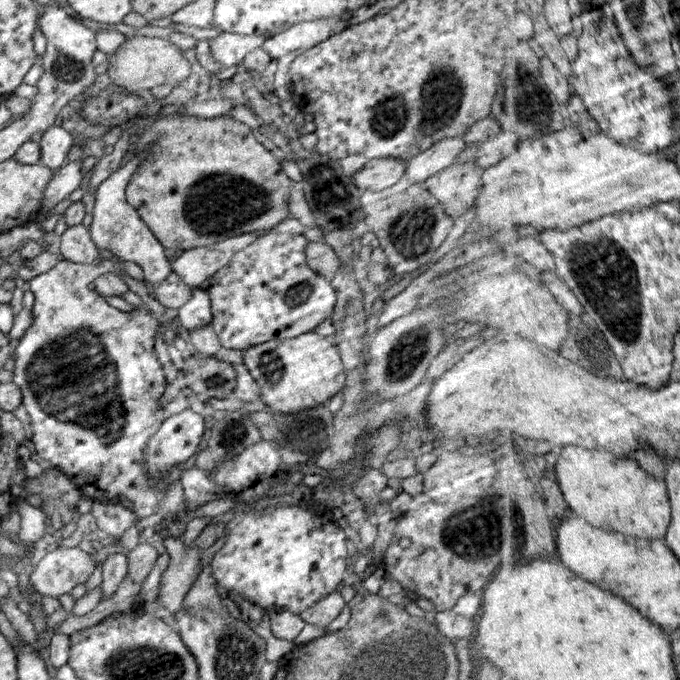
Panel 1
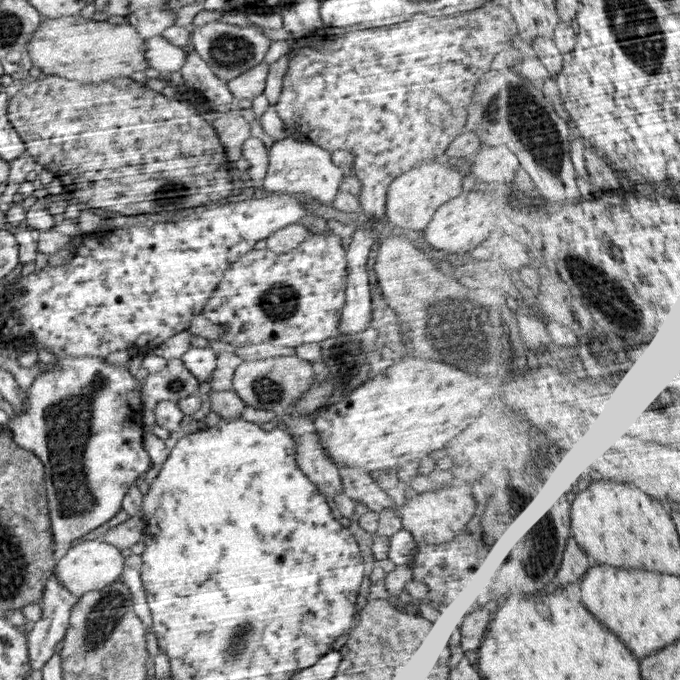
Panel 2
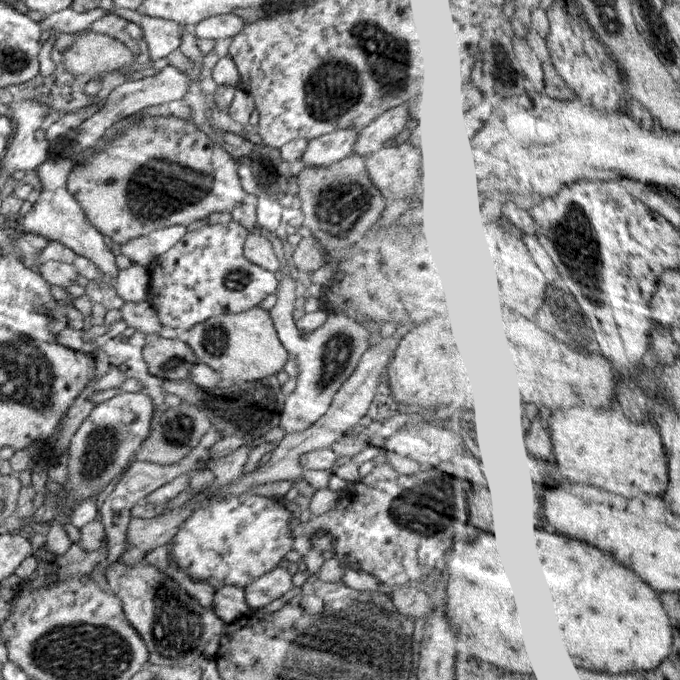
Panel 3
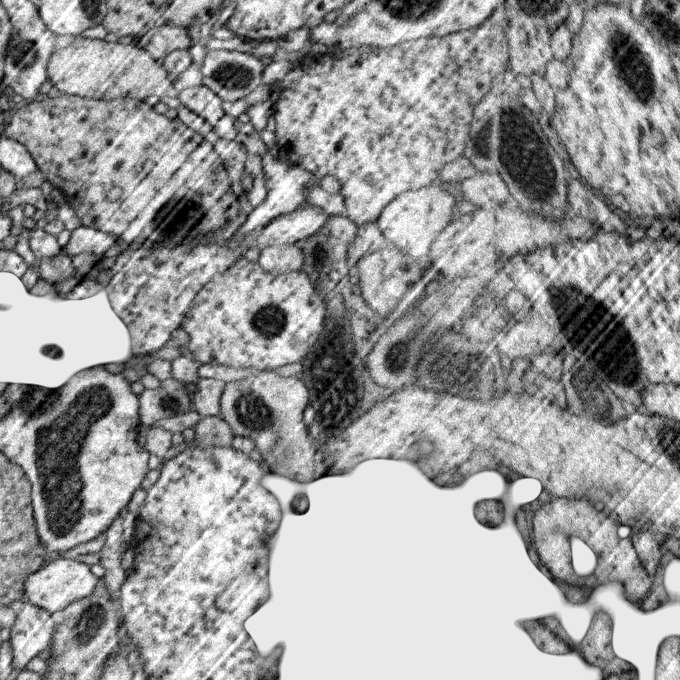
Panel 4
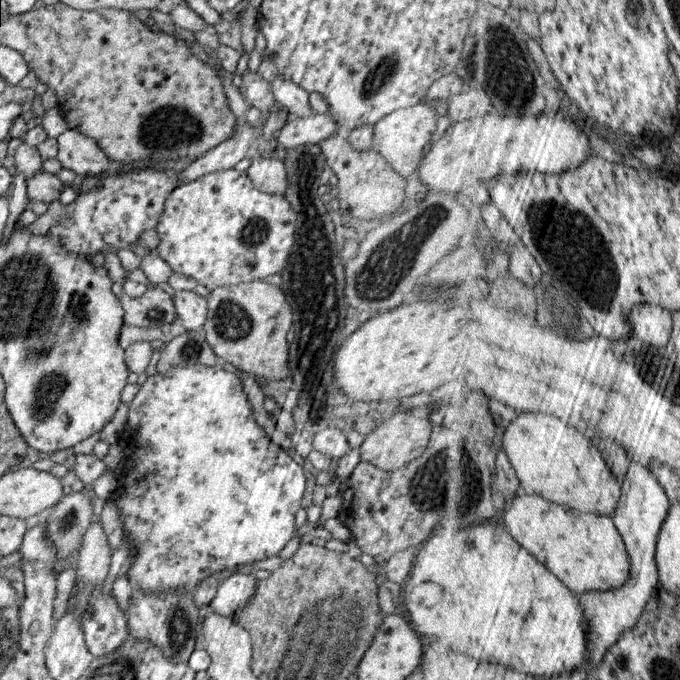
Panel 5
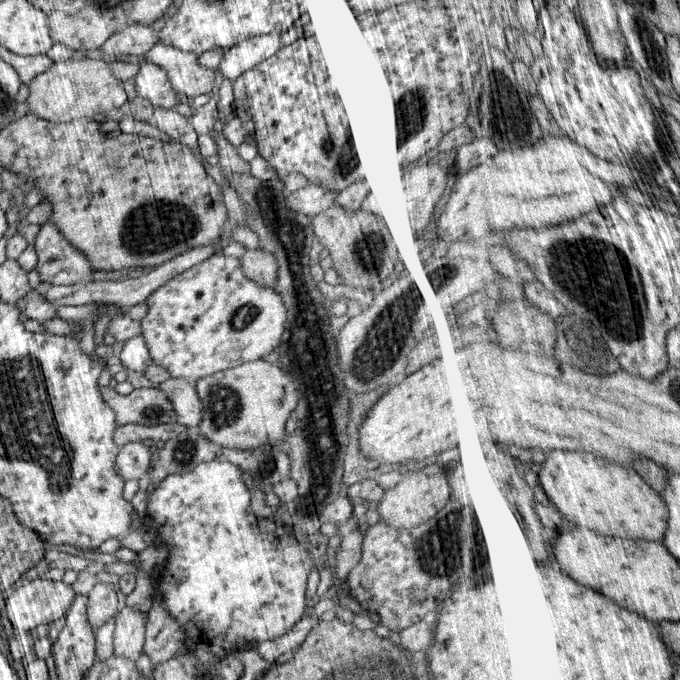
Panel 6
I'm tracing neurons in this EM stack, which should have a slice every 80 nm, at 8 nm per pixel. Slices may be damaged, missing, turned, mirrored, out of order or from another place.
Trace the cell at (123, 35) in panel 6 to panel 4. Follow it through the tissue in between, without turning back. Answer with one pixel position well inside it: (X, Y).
(158, 42)

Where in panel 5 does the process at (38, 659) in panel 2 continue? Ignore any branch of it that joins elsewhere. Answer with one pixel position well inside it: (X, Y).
(4, 534)

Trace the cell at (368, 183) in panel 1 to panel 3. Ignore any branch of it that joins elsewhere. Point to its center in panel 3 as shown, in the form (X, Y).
(337, 145)

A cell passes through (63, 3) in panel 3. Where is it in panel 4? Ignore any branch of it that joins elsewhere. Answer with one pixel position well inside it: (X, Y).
(68, 5)

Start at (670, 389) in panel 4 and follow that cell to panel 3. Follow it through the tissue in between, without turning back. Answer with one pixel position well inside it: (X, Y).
(676, 295)

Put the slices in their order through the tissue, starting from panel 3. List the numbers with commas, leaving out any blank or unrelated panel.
3, 1, 6, 5, 4, 2

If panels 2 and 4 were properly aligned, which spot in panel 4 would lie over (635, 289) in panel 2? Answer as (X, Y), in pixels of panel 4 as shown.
(629, 335)

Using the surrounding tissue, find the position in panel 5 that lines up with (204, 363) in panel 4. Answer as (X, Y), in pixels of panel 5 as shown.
(183, 275)

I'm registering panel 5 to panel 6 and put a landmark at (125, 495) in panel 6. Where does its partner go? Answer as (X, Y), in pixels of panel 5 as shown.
(123, 394)

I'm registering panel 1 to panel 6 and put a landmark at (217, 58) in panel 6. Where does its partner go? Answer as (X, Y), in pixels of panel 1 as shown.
(271, 37)

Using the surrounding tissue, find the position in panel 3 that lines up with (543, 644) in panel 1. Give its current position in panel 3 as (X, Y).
(497, 624)

